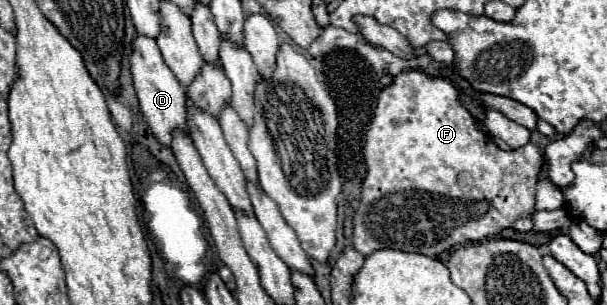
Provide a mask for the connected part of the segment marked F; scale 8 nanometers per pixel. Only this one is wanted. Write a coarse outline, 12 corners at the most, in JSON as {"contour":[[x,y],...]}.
{"contour":[[400,72],[366,132],[352,246],[438,256],[534,212],[444,76]]}

